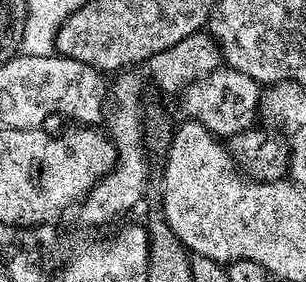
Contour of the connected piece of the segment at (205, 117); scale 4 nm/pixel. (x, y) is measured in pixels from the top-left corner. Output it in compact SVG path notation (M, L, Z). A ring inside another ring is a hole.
M221 68L184 87L182 99L184 110L188 113L185 115L191 121L200 122L221 140L231 140L235 134L251 130L257 125L261 93L261 83L246 76L246 72Z

